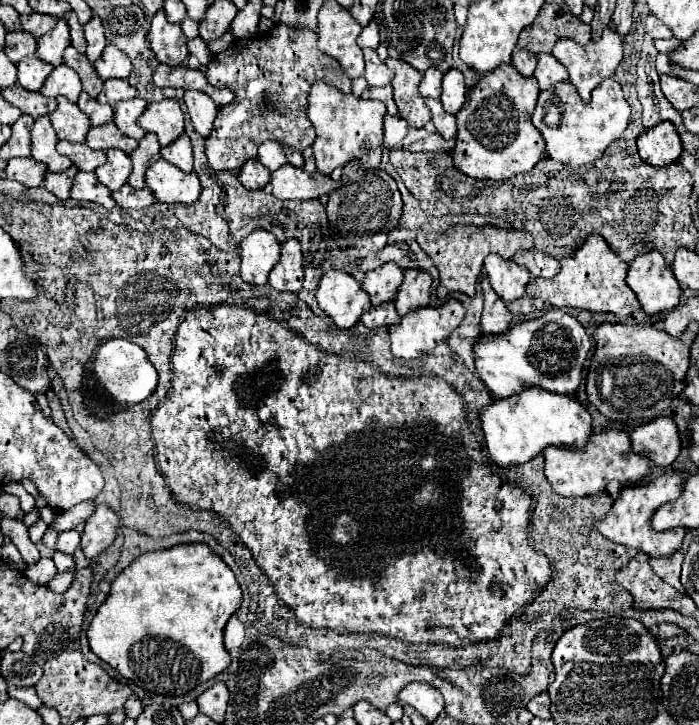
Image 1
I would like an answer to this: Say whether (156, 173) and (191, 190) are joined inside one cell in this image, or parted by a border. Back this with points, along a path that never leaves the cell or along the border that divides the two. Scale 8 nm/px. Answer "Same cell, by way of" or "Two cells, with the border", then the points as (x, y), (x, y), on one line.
Same cell, by way of (174, 182)

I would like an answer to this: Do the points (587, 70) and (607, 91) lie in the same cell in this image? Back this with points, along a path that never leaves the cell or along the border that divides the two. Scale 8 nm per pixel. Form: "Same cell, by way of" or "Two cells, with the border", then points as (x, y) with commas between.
Two cells, with the border (569, 80), (576, 87), (582, 100), (587, 102), (591, 99), (594, 88), (597, 88), (606, 78), (614, 77)

